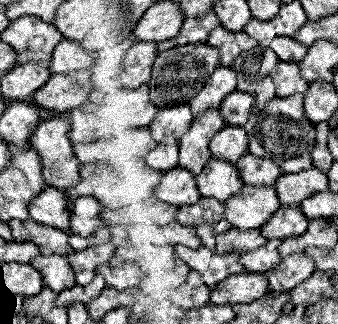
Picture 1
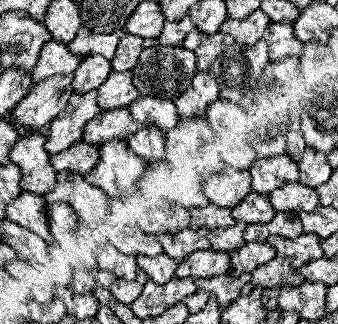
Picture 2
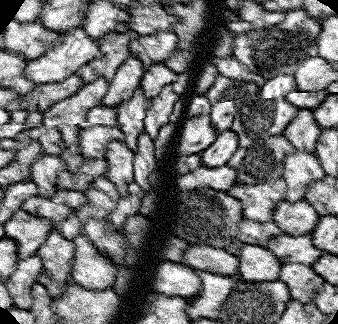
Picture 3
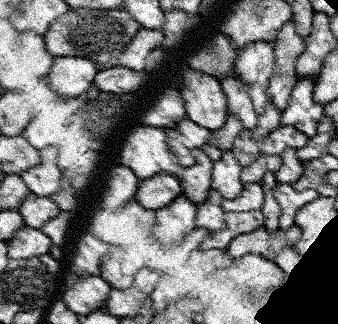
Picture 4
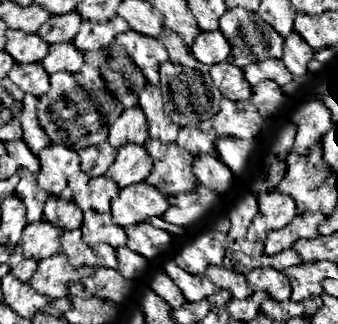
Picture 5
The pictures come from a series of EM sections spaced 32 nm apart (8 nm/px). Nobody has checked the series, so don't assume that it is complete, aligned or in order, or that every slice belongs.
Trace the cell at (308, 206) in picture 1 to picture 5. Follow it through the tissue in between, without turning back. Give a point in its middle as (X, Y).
(67, 217)

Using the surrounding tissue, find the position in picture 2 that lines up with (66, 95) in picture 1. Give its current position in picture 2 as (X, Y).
(47, 105)

